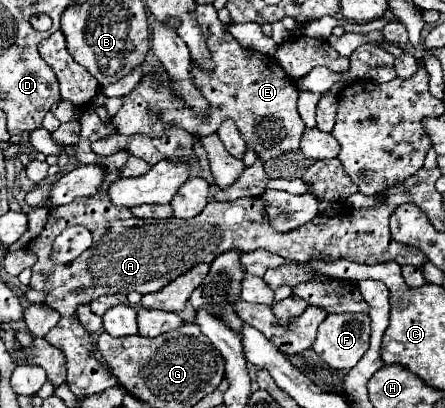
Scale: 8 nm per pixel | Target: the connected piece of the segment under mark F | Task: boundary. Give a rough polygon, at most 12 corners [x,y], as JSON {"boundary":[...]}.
{"boundary":[[329,314],[311,346],[331,368],[369,350],[367,314]]}

